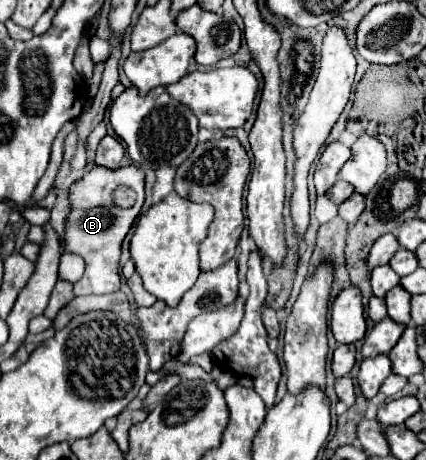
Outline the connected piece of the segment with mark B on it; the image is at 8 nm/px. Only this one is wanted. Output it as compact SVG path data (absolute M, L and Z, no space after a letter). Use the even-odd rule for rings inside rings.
M94 165L78 183L70 187L72 213L66 225L66 251L78 253L86 261L86 271L80 281L74 283L74 295L104 295L120 289L120 247L134 219L144 205L144 171L136 165L126 165L110 171L102 165ZM116 193L132 193L128 203L120 207L114 201Z

